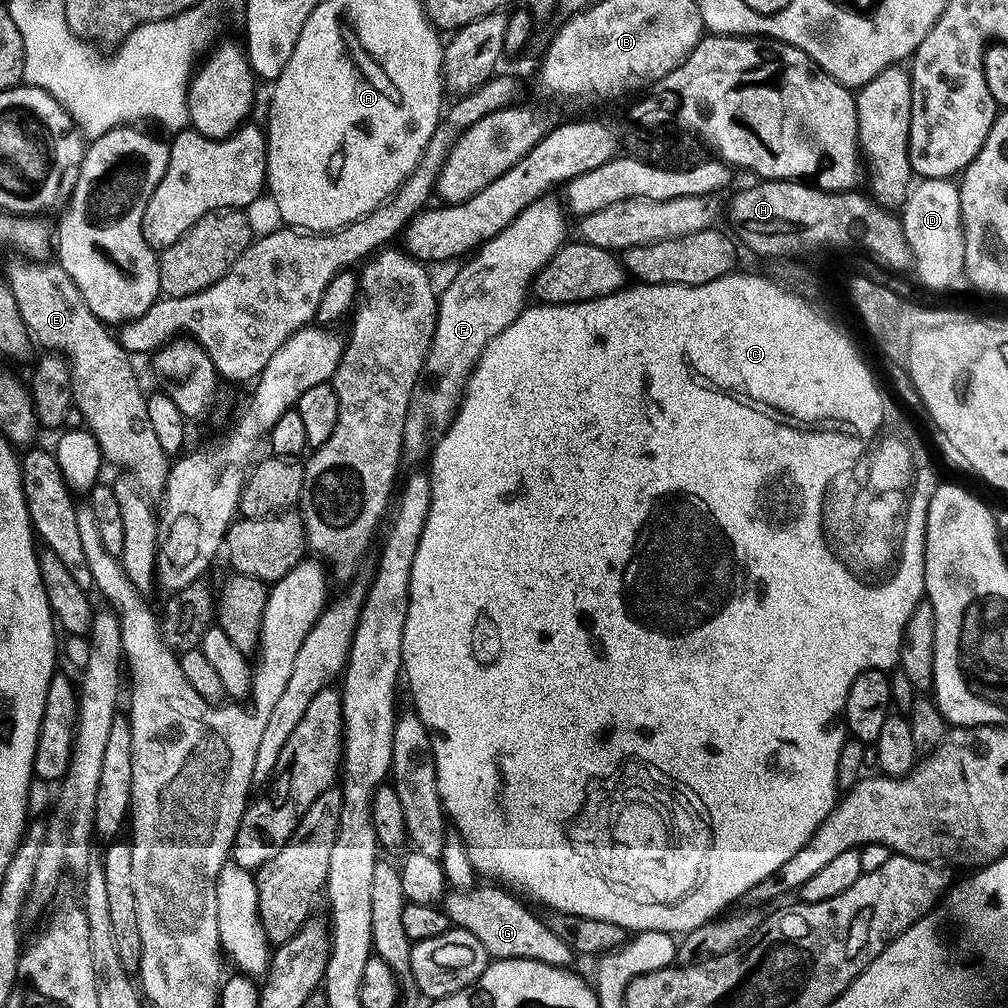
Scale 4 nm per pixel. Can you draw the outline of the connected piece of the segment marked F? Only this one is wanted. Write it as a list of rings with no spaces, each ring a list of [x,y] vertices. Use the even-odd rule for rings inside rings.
[[[539,198],[518,214],[506,230],[502,230],[494,238],[490,238],[479,248],[475,249],[473,260],[465,259],[456,277],[445,286],[444,292],[439,293],[438,307],[436,309],[436,329],[432,339],[432,347],[428,350],[426,361],[427,375],[432,375],[430,384],[421,383],[412,394],[412,401],[406,410],[406,426],[402,430],[403,459],[420,460],[429,455],[435,449],[436,444],[444,437],[444,432],[452,424],[452,417],[456,415],[456,409],[462,399],[462,393],[467,385],[469,375],[475,368],[478,358],[484,352],[484,348],[510,322],[520,317],[526,308],[524,299],[529,299],[532,279],[554,258],[554,254],[565,243],[564,214],[565,209],[549,198]]]

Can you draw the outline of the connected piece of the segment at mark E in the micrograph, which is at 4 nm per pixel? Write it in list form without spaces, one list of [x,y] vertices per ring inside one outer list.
[[[14,256],[6,266],[5,281],[14,300],[18,303],[19,314],[26,322],[29,333],[37,345],[42,344],[45,351],[61,354],[68,361],[68,373],[71,375],[73,405],[78,408],[85,427],[95,436],[103,459],[110,465],[124,466],[130,470],[129,477],[133,485],[149,499],[161,497],[171,468],[170,457],[162,450],[154,430],[151,429],[147,413],[148,405],[145,393],[138,384],[138,378],[130,362],[131,357],[120,345],[119,339],[103,321],[86,306],[81,291],[74,285],[73,279],[62,270],[58,262],[48,260],[29,260],[27,257]]]

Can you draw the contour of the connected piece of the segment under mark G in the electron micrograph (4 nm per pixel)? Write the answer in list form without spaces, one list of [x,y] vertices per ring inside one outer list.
[[[477,887],[472,891],[452,890],[443,897],[442,908],[448,911],[453,925],[470,930],[486,946],[492,960],[541,960],[555,968],[568,968],[574,953],[558,935],[546,926],[541,917],[532,913],[522,901],[496,888]]]

